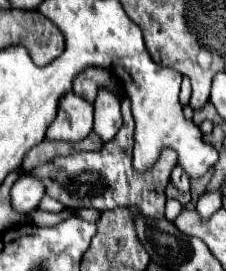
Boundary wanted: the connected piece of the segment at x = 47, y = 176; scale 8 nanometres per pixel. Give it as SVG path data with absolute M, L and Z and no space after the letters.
M130 99L124 101L124 125L116 133L112 141L108 141L98 151L74 151L66 157L54 157L52 163L44 163L32 171L20 169L20 175L40 175L44 179L44 187L48 187L48 197L60 201L66 209L94 207L98 211L136 205L144 217L164 219L164 203L166 203L166 183L170 181L170 173L176 165L176 151L166 149L160 153L158 161L148 171L136 171L132 167L132 147L134 147L134 119L130 109Z

